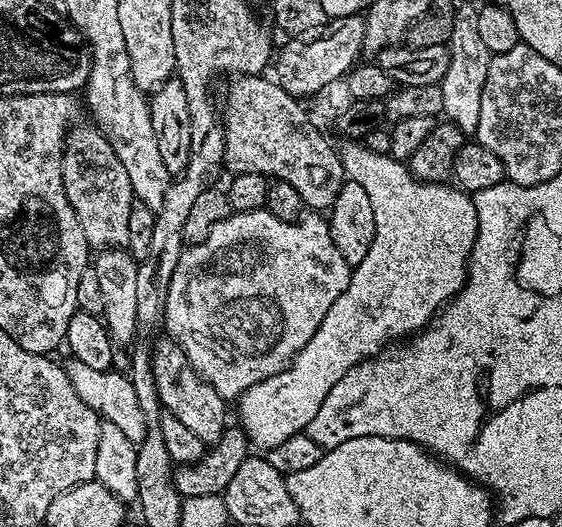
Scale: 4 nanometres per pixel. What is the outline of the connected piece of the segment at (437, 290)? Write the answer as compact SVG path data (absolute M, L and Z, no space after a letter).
M365 143L343 144L346 145L338 148L338 157L342 169L346 171L346 180L360 182L368 193L376 214L376 234L372 246L368 246L364 262L353 265L350 285L344 294L340 294L340 298L336 298L336 302L332 302L328 314L324 314L324 322L320 322L320 326L326 330L336 332L330 352L324 356L318 368L332 370L336 376L322 376L322 384L270 384L270 378L264 378L264 382L256 382L256 386L237 397L238 416L242 419L239 420L240 427L246 431L251 445L258 447L259 444L262 450L280 446L284 438L306 429L308 422L316 418L316 410L320 410L320 402L324 402L328 390L332 390L332 386L336 386L336 382L344 378L352 366L377 356L391 341L398 342L421 332L466 284L466 267L470 264L470 251L476 244L478 233L473 195L450 182L427 184L418 181L403 161L390 154L376 154L376 150L368 150Z

